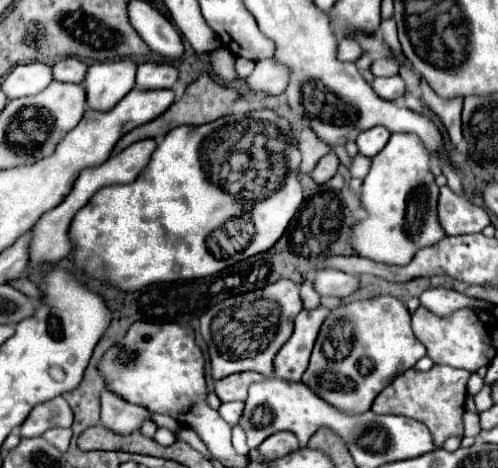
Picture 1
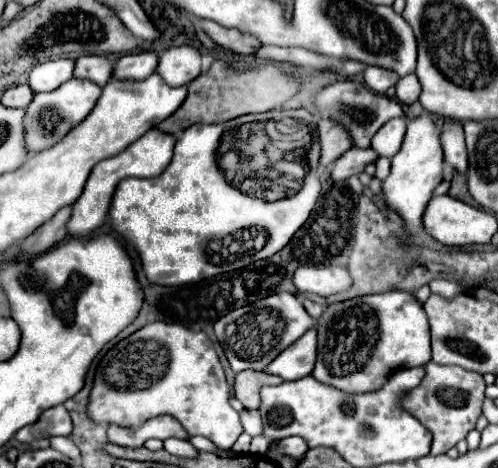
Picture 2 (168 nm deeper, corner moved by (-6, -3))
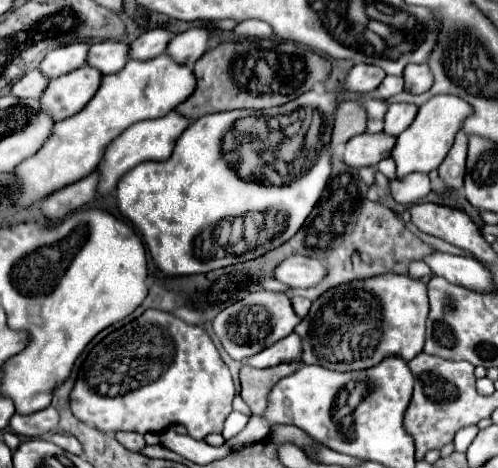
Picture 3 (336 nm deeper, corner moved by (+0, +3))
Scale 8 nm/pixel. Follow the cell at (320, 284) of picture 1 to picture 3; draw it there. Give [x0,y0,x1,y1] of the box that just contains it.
[274,255,326,289]

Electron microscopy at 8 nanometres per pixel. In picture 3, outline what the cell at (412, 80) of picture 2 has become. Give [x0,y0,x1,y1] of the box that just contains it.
[404,65,434,93]

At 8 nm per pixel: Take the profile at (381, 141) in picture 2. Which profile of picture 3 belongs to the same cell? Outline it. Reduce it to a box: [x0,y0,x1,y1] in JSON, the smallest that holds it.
[384,103,418,137]

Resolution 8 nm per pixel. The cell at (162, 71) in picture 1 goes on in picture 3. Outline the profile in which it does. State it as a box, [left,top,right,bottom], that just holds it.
[166,27,208,67]

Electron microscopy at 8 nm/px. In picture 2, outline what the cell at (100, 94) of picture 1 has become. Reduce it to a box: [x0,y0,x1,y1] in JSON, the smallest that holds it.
[114,51,158,79]

